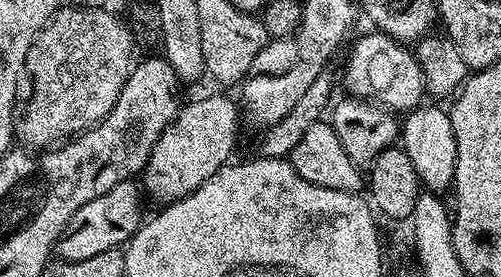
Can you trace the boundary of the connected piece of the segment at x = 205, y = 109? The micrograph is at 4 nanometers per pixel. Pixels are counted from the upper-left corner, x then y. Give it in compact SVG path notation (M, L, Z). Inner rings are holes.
M209 94L206 98L197 98L194 102L187 103L186 106L184 103L178 109L177 117L173 119L172 124L163 132L163 136L159 136L149 157L149 162L145 165L144 193L148 197L150 194L155 201L161 202L157 204L177 202L180 198L185 198L191 192L195 192L195 188L199 188L199 184L203 184L208 178L215 176L215 172L219 172L222 166L234 157L232 154L233 145L237 142L237 114L239 118L238 103L236 106L231 99L224 98L221 94Z

